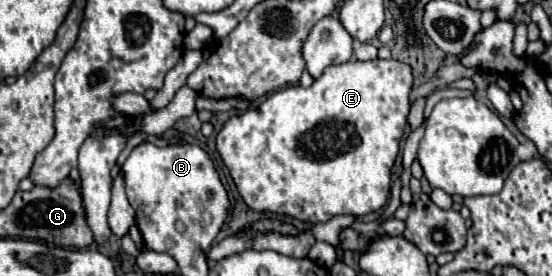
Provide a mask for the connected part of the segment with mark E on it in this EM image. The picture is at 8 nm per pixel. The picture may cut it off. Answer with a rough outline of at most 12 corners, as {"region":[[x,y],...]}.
{"region":[[331,65],[231,117],[259,213],[387,205],[411,67]]}

